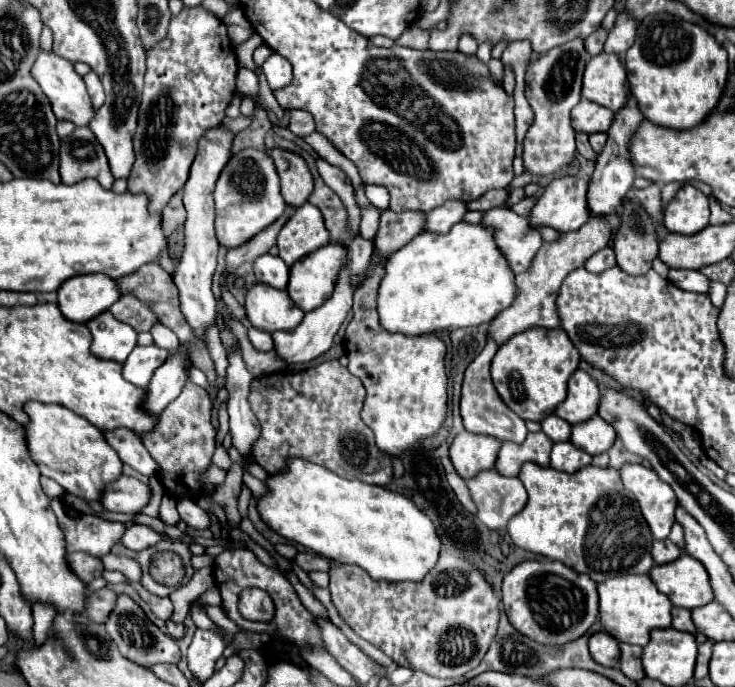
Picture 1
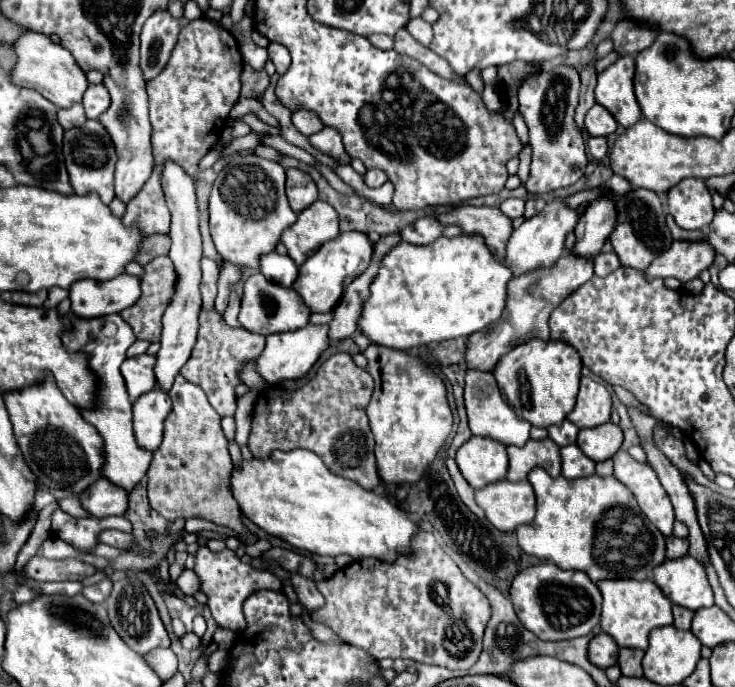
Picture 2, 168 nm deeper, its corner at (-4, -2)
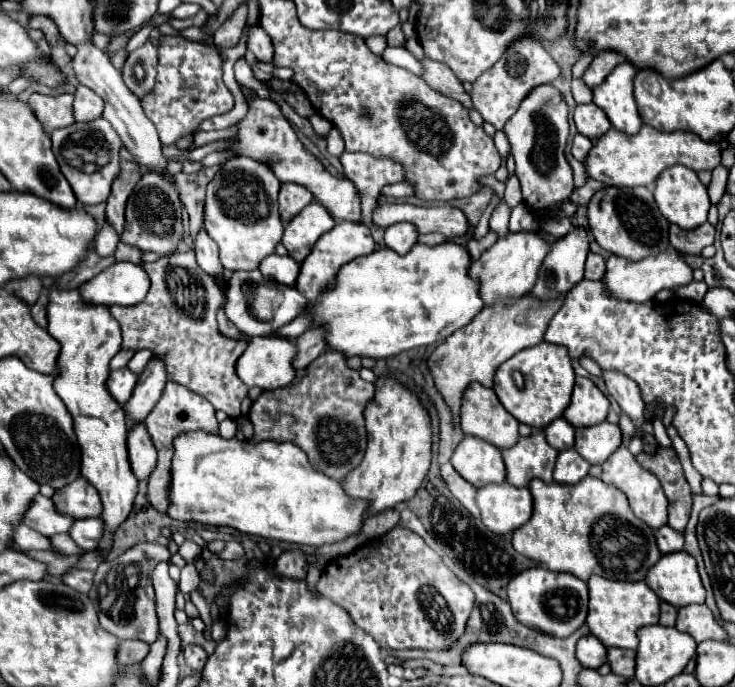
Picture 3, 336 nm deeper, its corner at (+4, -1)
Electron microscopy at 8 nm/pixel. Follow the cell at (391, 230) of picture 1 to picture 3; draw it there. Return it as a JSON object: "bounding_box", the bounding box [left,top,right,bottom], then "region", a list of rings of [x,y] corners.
{"bounding_box":[293,327,327,369],"region":[[[321,327],[305,331],[301,337],[297,337],[295,343],[297,343],[297,357],[295,357],[293,365],[297,369],[307,367],[311,361],[315,361],[327,349],[325,331]]]}

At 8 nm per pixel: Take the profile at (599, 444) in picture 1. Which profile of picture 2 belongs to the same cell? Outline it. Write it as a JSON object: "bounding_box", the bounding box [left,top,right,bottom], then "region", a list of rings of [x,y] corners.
{"bounding_box":[577,424,623,462],"region":[[[601,424],[595,428],[583,428],[577,438],[577,446],[595,462],[609,460],[623,444],[623,432],[617,424]]]}

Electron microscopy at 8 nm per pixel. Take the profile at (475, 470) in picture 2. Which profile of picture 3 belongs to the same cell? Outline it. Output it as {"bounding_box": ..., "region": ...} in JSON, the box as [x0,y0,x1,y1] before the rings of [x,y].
{"bounding_box":[451,437,505,489],"region":[[[465,437],[457,445],[451,457],[451,465],[465,481],[475,485],[477,489],[487,483],[505,481],[505,465],[501,459],[501,451],[477,437]]]}

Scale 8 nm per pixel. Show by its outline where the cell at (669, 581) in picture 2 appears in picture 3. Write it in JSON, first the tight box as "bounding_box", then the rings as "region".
{"bounding_box":[645,551,705,607],"region":[[[687,551],[663,555],[657,565],[647,571],[645,583],[659,599],[675,607],[705,603],[705,587],[697,573],[697,563]]]}

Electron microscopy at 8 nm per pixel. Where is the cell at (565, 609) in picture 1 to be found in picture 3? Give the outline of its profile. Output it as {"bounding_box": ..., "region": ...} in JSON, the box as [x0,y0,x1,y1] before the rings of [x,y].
{"bounding_box":[507,567,589,637],"region":[[[531,567],[515,575],[507,585],[509,603],[519,623],[553,637],[575,633],[587,619],[589,589],[587,583],[569,573],[553,573],[543,567]]]}

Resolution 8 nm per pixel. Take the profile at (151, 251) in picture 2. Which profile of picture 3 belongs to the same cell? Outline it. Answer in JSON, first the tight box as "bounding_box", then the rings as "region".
{"bounding_box":[115,243,143,265],"region":[[[119,243],[117,251],[115,251],[115,259],[117,261],[131,261],[133,265],[143,265],[143,251],[139,247]]]}

